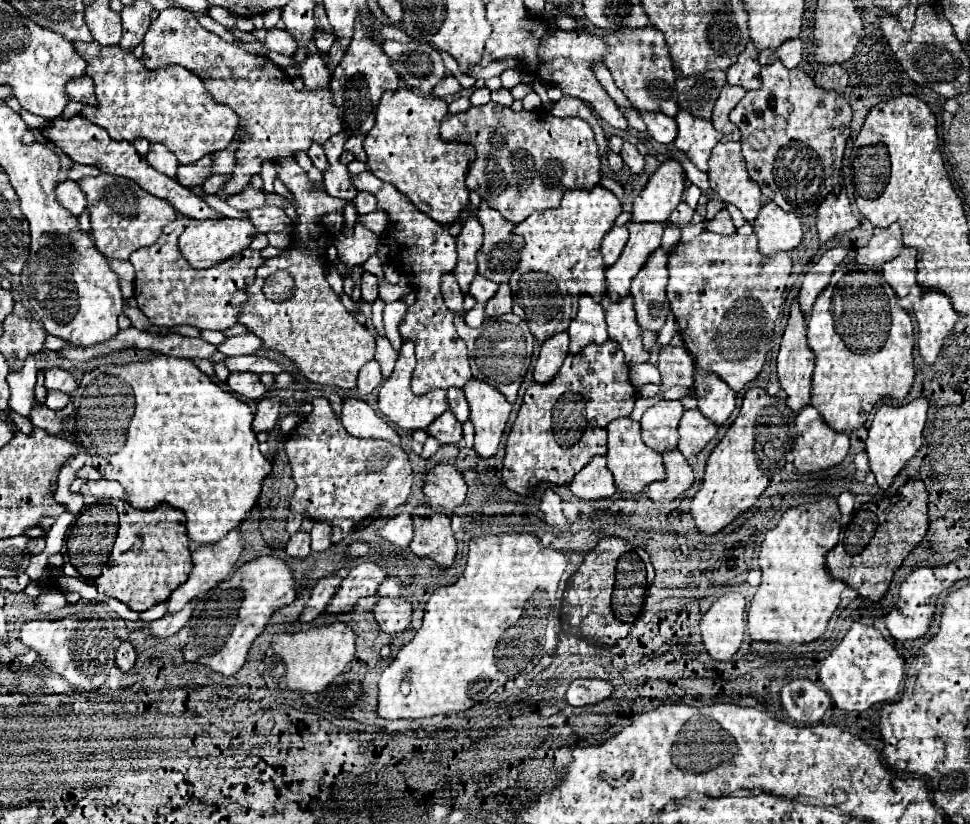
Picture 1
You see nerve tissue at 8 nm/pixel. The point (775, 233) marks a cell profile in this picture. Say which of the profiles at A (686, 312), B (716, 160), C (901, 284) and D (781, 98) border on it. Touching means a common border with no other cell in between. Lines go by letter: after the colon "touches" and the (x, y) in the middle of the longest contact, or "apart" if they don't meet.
A: touches (763, 252)
B: touches (758, 211)
C: apart
D: touches (783, 209)

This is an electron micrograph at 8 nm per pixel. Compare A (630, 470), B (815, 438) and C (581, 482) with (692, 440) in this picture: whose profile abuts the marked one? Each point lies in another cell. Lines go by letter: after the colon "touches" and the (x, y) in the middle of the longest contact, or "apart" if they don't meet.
A: apart
B: apart
C: apart

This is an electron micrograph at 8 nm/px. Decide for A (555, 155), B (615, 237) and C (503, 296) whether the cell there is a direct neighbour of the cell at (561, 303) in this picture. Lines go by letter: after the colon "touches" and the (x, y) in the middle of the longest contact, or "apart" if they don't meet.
A: touches (560, 202)
B: touches (600, 247)
C: touches (512, 296)

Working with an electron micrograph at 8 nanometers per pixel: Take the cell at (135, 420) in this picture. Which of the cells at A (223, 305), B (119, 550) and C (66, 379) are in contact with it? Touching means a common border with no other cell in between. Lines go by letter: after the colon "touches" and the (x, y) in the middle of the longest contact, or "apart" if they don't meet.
A: apart
B: touches (169, 505)
C: touches (75, 388)

